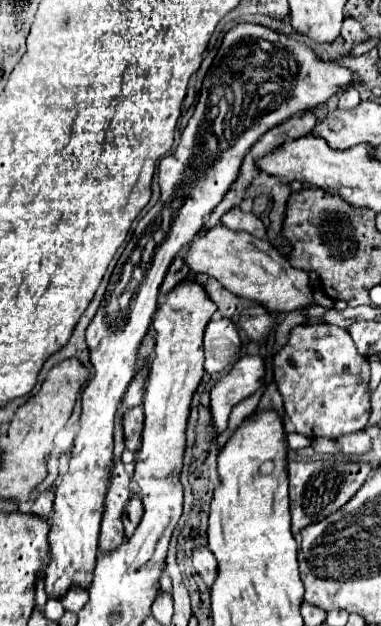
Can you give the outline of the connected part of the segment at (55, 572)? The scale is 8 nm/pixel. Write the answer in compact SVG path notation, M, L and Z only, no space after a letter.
M240 22L234 24L224 40L222 46L206 72L206 78L202 82L200 98L194 110L194 116L190 118L186 130L182 132L180 144L174 150L172 156L162 158L158 182L162 196L154 208L138 222L130 242L126 244L122 256L118 258L112 278L108 282L104 300L90 322L86 330L86 344L90 350L90 362L94 366L94 376L86 384L82 392L82 416L80 416L80 430L74 436L74 444L70 450L70 462L68 470L62 476L62 484L56 492L54 510L50 514L50 532L48 532L48 544L50 544L50 562L46 568L46 592L54 594L58 600L68 592L72 584L78 584L86 588L92 578L92 566L96 564L96 550L98 550L98 534L100 534L100 522L104 514L104 498L108 492L110 482L110 466L112 466L112 450L114 450L114 414L122 402L122 396L128 388L128 384L134 378L134 364L136 364L136 352L146 336L152 316L156 312L156 300L158 300L158 288L166 276L166 270L170 262L192 242L192 238L200 232L204 226L204 220L214 210L214 206L226 196L230 184L236 180L240 164L244 154L250 150L250 146L270 128L282 124L290 116L310 110L314 106L320 106L330 100L342 86L348 86L352 82L352 72L336 62L322 60L314 54L312 48L306 44L292 40L290 36L272 30L262 24L252 22Z

